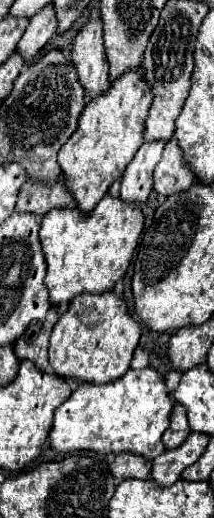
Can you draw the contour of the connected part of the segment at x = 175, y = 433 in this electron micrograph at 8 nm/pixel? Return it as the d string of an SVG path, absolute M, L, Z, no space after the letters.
M176 403L174 409L172 409L172 423L166 429L166 433L162 435L164 447L166 449L174 449L174 447L182 445L182 441L188 435L190 435L190 427L188 427L188 421L186 421L186 407L182 407L182 405Z

